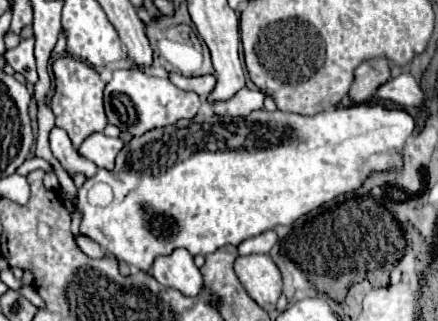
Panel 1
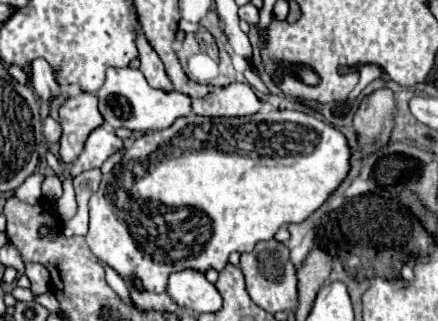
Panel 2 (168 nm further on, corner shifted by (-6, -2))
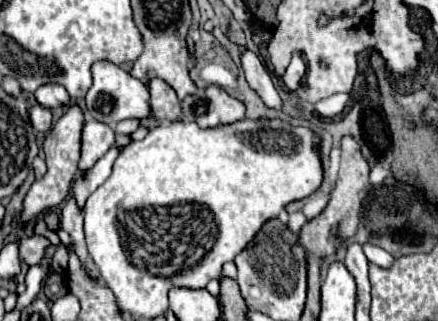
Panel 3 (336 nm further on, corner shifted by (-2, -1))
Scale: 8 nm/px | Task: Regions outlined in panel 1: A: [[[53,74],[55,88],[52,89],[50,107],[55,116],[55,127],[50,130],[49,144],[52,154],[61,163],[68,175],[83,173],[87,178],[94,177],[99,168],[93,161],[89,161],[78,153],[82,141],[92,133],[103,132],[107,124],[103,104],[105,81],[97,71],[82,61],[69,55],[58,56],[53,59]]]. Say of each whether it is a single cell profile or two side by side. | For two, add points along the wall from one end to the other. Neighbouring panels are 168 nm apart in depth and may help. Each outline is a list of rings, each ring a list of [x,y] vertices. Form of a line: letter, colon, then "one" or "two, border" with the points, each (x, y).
A: two, border (55, 127), (58, 126), (65, 132), (71, 144), (77, 150)

